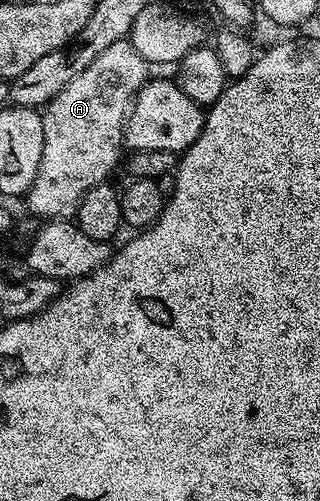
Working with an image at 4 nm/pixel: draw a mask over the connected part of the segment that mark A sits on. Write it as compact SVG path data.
M129 39L120 42L112 42L112 46L108 46L108 50L104 50L104 54L100 54L96 58L96 62L92 62L92 66L88 66L88 70L84 70L84 74L76 74L76 78L72 78L72 82L68 82L68 86L64 86L64 90L60 90L60 94L56 94L56 98L52 98L50 103L45 105L42 112L42 121L44 122L44 154L40 158L40 170L36 170L36 178L32 182L32 186L26 191L24 203L26 208L34 216L43 216L43 221L57 222L67 218L74 218L78 215L78 207L84 198L84 194L88 194L88 190L92 190L92 186L97 184L105 184L111 179L110 175L114 172L114 167L118 164L118 155L124 152L124 129L126 126L126 117L130 114L130 106L134 103L137 96L148 79L148 63L135 50Z

